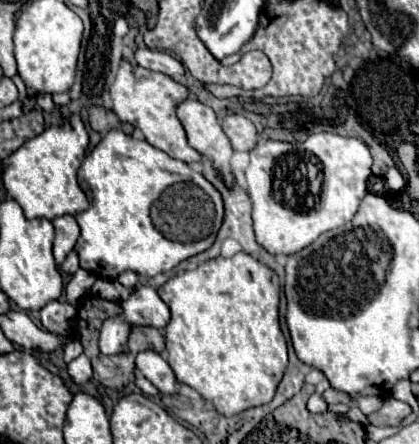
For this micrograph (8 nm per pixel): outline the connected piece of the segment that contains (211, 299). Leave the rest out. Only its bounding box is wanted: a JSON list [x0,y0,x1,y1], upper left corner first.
[157,251,288,417]

